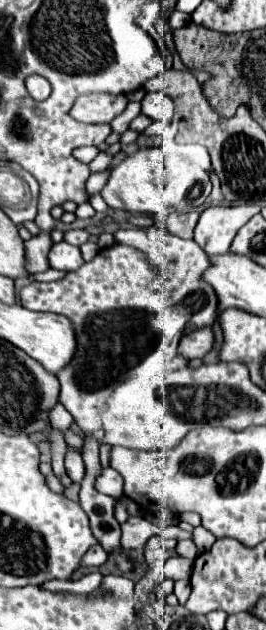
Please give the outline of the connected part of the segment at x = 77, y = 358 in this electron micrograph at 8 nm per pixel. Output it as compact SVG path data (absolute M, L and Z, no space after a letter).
M167 232L167 272L157 276L149 266L143 252L115 244L103 248L97 256L83 264L79 270L65 274L57 282L31 282L21 288L19 300L29 310L63 314L71 320L77 338L77 350L71 362L57 372L61 382L59 402L73 414L77 426L87 434L83 446L83 460L87 476L81 482L79 504L89 516L91 530L99 536L105 550L119 546L121 528L113 516L115 500L99 494L93 488L99 464L99 442L91 436L93 430L101 428L101 412L111 392L127 380L127 374L151 356L159 346L161 354L175 356L179 340L191 332L217 322L217 294L203 280L203 272L211 266L209 256L193 242L183 240Z

